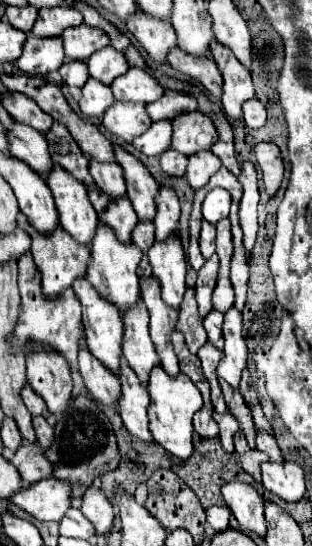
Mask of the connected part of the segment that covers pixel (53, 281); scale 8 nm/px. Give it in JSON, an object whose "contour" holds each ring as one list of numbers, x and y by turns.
{"contour":[[19,214,17,224,19,224,19,228,23,228,23,230,31,236,31,240,33,240,31,254,33,254,33,260,35,260,39,272,41,272,43,294,45,294,49,300,57,300,59,294,61,294,63,290,71,288,77,278,85,278,85,276,87,276,89,262,91,262,91,250,89,250,87,246,79,246,61,226,59,226,51,236,43,236,43,234,37,234,37,230,29,226,27,218,23,218,23,214]]}

